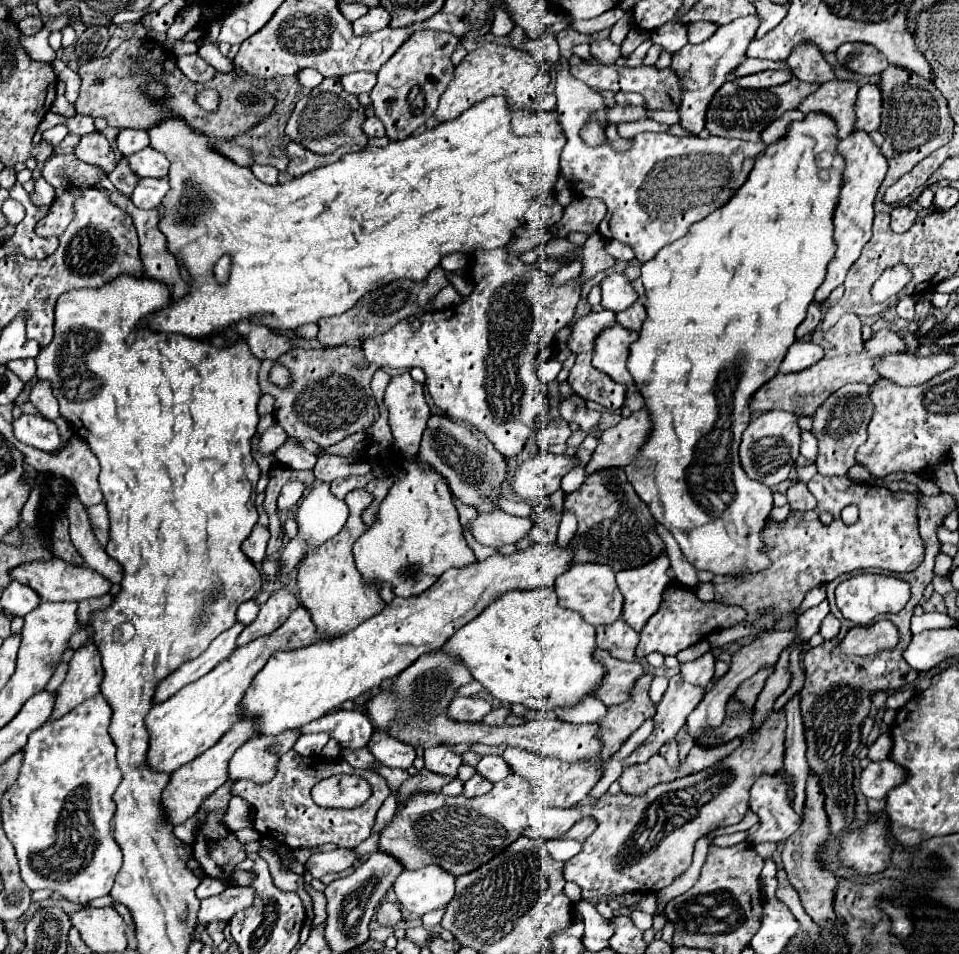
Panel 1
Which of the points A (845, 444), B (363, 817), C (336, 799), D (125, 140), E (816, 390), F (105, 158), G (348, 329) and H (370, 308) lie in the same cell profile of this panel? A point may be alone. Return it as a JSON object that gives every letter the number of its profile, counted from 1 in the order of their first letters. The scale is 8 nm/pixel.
{"A":1,"B":2,"C":3,"D":4,"E":5,"F":6,"G":7,"H":7}

